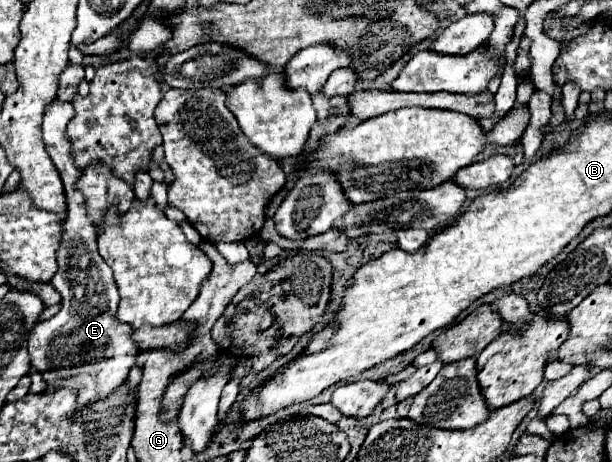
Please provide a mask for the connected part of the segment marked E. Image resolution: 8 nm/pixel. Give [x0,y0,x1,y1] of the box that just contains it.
[28,98,138,410]

